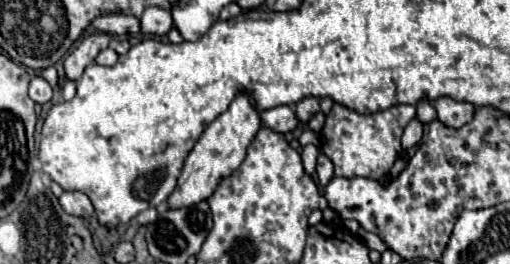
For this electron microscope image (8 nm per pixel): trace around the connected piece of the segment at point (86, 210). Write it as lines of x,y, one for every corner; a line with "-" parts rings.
63,192
59,202
65,208
65,212
69,212
71,216
87,218
93,214
93,204
83,192

